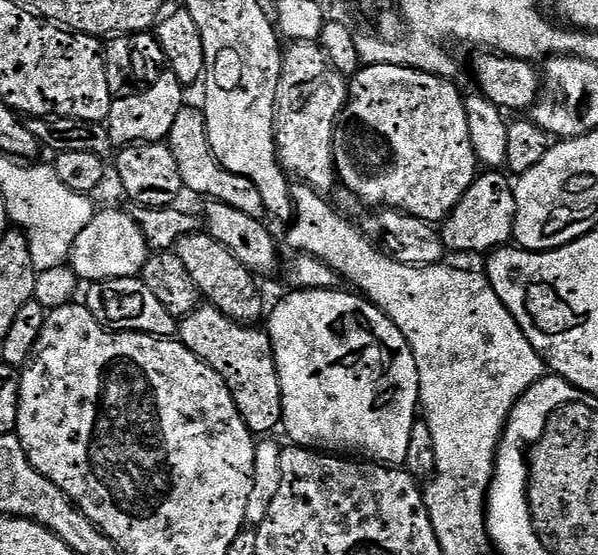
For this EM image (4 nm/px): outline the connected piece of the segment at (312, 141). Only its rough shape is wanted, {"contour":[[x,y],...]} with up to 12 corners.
{"contour":[[322,46],[286,52],[284,171],[327,193],[349,83]]}

